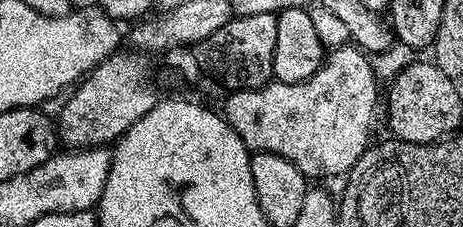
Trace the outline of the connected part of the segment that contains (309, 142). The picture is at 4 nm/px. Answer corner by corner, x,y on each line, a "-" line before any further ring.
349,43
341,45
339,49
333,49
325,56
323,65
318,71
314,71
314,75
310,75
310,79
306,79
302,83
294,83
293,85
284,85
278,80
271,83
265,83
258,89
237,89
229,92
228,98
224,101
224,109
222,108
222,116
228,125
238,135
238,139
242,139
242,143
252,153
273,153
274,155
282,155
282,159
290,159
290,163
294,163
294,167
298,167
298,171
302,171
302,175
309,179
315,177
340,177
343,178
358,163
360,156
370,147
368,136
372,133
372,116
376,113
376,73
372,70
369,54
364,50
356,48
355,45

